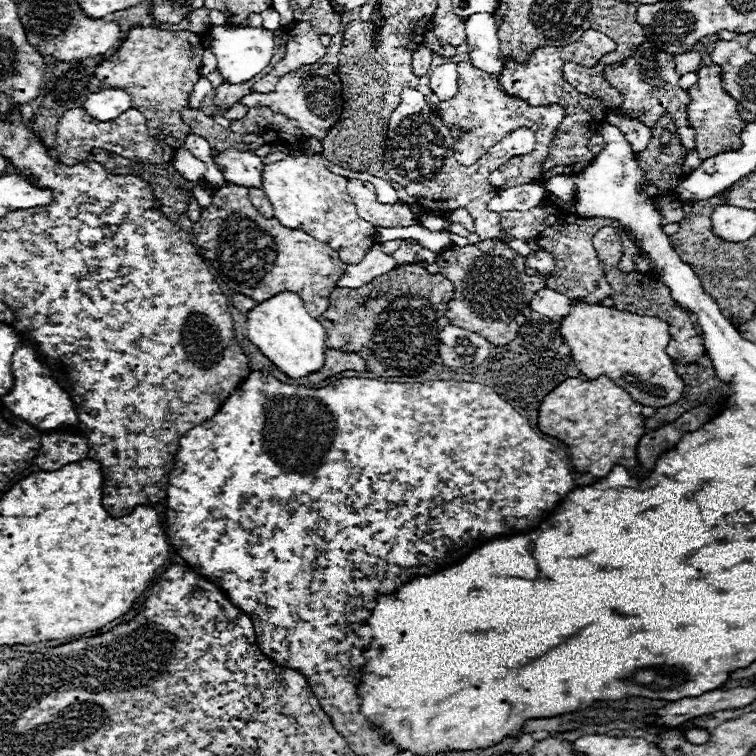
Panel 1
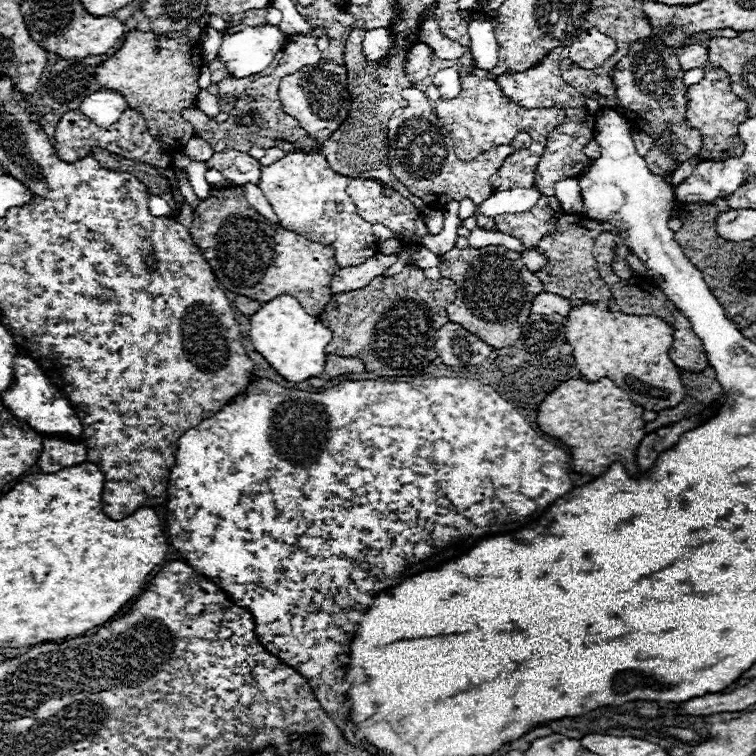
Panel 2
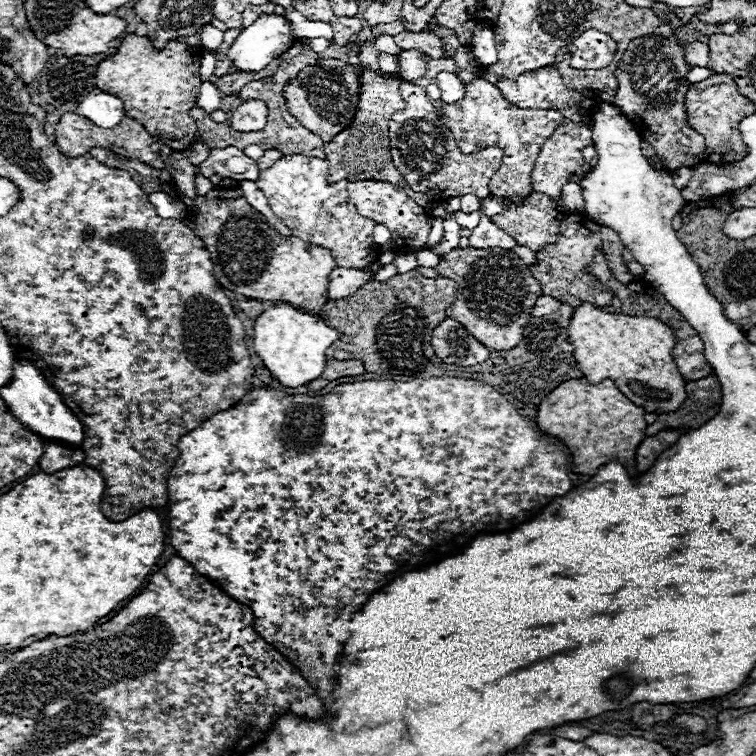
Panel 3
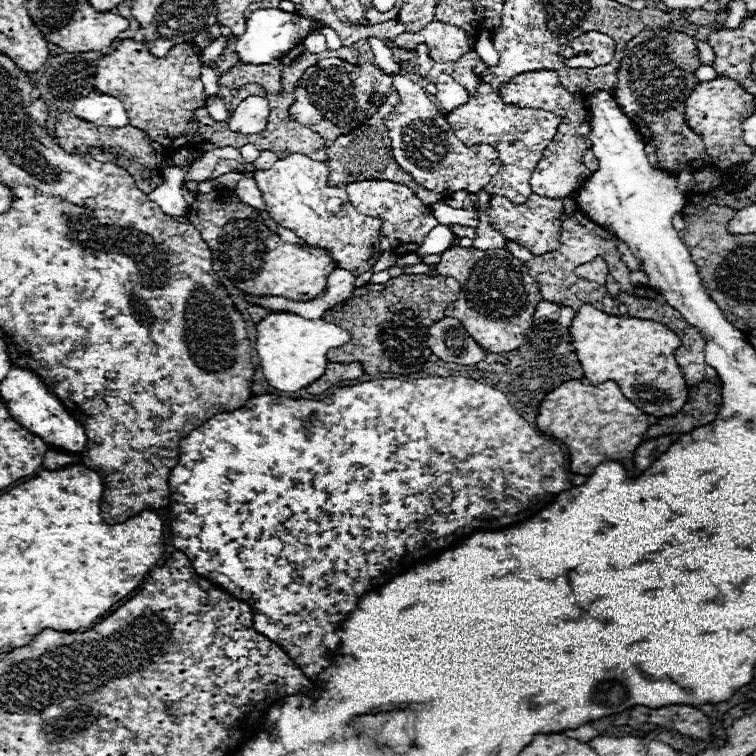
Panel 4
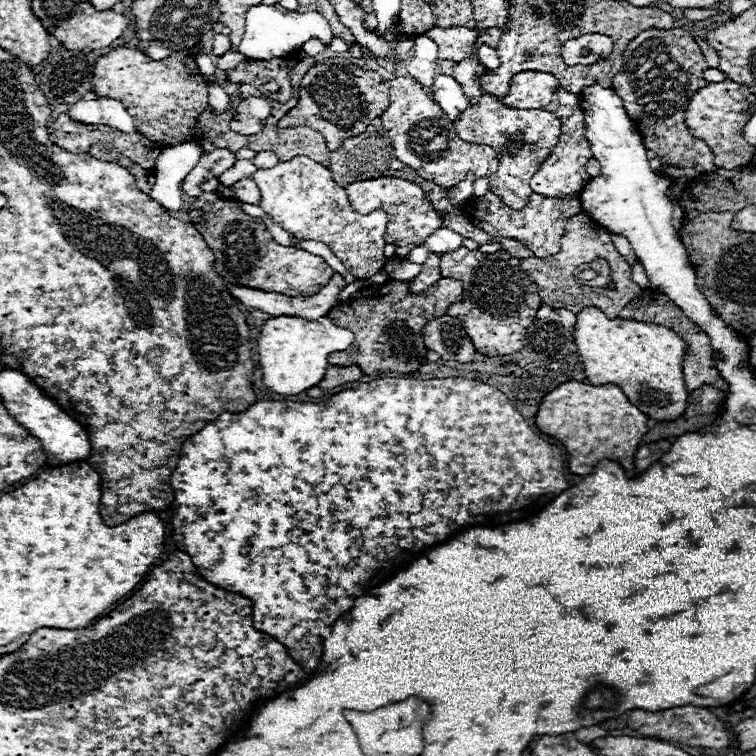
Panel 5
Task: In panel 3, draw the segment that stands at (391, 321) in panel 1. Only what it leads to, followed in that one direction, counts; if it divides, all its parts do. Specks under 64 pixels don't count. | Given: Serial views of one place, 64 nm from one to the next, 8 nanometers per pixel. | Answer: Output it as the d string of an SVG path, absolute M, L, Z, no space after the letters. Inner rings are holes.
M418 270L396 274L386 282L370 280L354 294L346 296L342 300L334 300L334 302L324 304L320 318L324 318L324 322L328 326L334 326L342 334L342 338L326 350L326 356L336 358L336 360L356 358L356 360L364 362L366 372L372 372L372 374L414 376L418 372L424 372L426 364L436 356L434 348L430 346L432 330L446 318L444 310L456 300L456 294L458 294L458 284L454 280L450 280L450 278L424 278Z

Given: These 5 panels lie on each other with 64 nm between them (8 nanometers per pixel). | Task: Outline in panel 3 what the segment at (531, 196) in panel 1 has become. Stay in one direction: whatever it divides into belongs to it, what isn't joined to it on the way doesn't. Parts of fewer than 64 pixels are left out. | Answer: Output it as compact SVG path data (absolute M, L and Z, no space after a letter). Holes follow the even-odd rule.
M488 196L488 198L484 200L484 206L482 206L484 214L486 214L486 216L496 216L498 212L502 212L500 202L502 202L500 196Z

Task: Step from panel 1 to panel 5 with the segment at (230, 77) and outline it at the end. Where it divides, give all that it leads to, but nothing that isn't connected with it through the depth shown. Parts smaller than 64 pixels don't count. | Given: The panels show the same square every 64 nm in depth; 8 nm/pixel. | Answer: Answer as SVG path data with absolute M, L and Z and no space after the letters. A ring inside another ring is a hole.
M256 4L250 6L246 14L246 32L238 50L250 60L270 60L276 56L286 56L292 50L298 50L302 44L306 44L312 38L318 38L324 46L328 46L334 38L328 20L324 20L318 12L296 12L280 4L272 4L272 6Z

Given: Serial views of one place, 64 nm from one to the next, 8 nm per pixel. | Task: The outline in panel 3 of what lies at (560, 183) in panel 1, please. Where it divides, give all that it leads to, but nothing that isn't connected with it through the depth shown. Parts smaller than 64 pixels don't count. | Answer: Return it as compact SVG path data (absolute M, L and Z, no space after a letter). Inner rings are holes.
M568 182L562 188L562 204L572 212L582 212L582 192L576 182Z

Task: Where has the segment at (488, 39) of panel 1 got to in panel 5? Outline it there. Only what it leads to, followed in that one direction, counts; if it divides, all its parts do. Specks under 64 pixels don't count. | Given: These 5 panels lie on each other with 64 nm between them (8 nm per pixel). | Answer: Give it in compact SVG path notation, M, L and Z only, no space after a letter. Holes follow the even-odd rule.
M480 46L478 48L478 58L480 58L480 64L484 64L488 70L494 70L494 68L500 66L496 50L490 48L490 46Z

